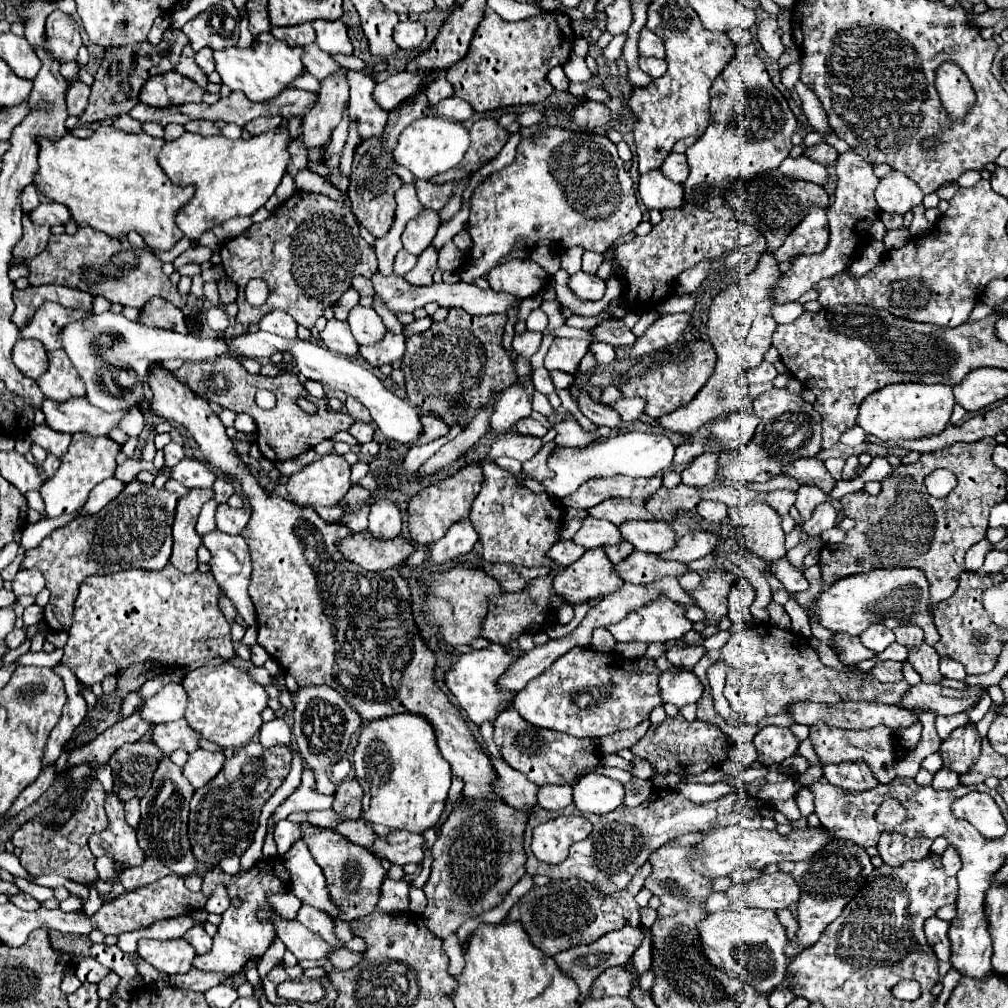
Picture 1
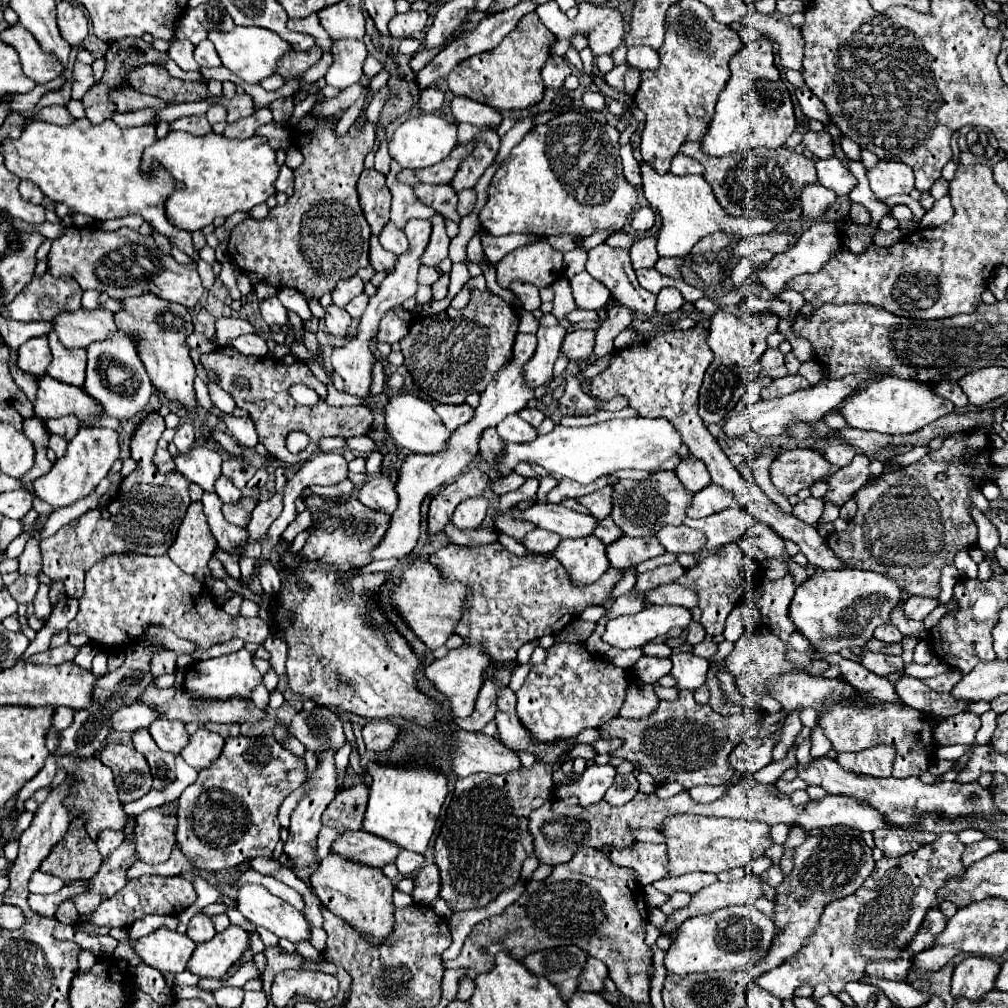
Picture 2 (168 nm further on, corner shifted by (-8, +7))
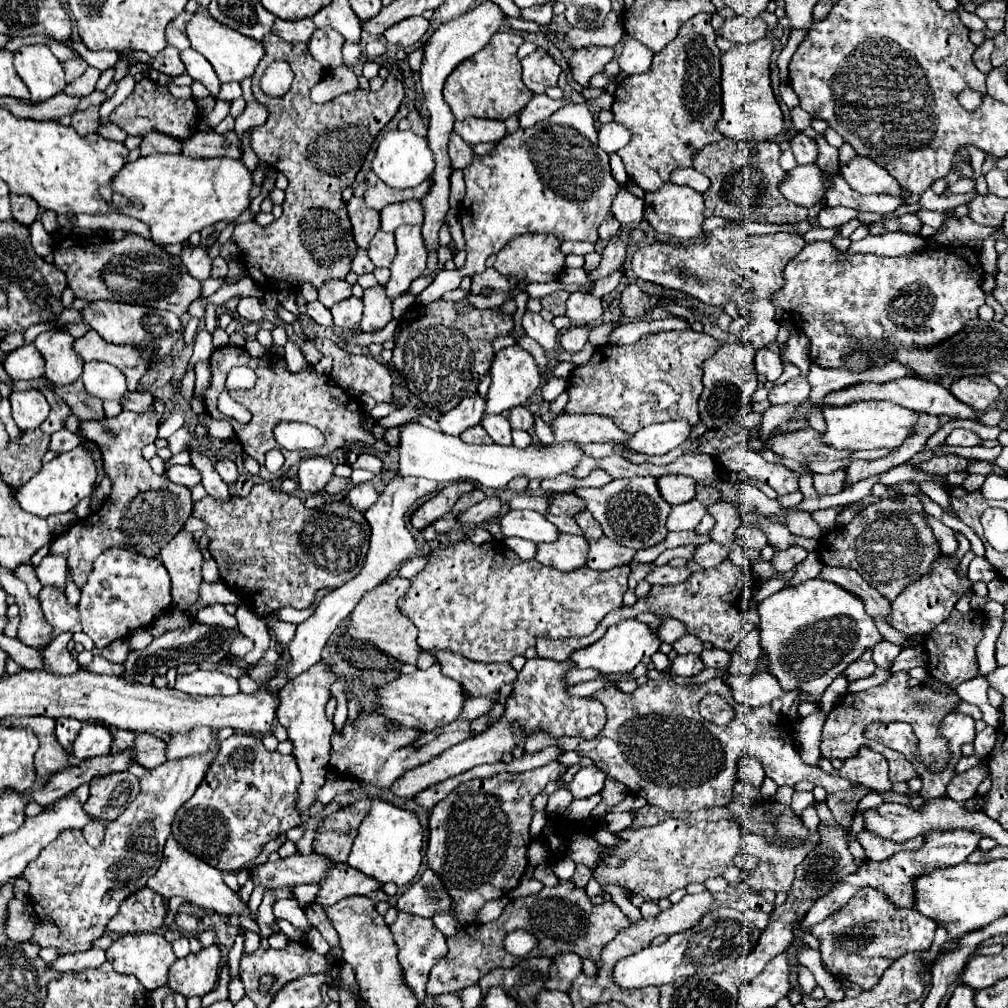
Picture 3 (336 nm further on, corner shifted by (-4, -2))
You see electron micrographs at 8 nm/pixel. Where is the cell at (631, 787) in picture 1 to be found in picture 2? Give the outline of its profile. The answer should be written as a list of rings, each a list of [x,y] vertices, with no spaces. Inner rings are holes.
[[[619,773],[615,777],[613,787],[607,791],[605,801],[609,801],[611,805],[625,805],[637,793],[639,793],[639,781],[635,779],[635,775],[633,773]]]

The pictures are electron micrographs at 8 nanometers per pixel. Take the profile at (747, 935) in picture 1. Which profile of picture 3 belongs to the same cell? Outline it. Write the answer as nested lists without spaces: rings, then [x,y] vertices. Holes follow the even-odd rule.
[[[719,906],[707,912],[693,928],[669,936],[661,946],[647,946],[633,956],[621,958],[621,962],[617,962],[613,968],[613,984],[617,984],[621,990],[637,990],[645,986],[663,986],[681,976],[715,974],[753,950],[759,936],[761,932],[743,914],[739,914],[735,908]]]

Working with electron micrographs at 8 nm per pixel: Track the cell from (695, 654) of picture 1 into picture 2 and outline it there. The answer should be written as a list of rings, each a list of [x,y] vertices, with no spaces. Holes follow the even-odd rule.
[[[701,641],[693,647],[693,655],[703,657],[703,659],[711,659],[715,653],[717,653],[717,643],[713,641]]]

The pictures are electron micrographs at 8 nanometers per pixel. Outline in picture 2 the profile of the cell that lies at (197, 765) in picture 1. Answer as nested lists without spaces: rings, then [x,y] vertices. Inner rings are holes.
[[[199,729],[197,733],[193,733],[189,737],[189,745],[181,751],[183,759],[197,771],[203,771],[207,767],[211,767],[211,763],[217,759],[217,755],[221,755],[225,745],[225,739],[217,733]]]

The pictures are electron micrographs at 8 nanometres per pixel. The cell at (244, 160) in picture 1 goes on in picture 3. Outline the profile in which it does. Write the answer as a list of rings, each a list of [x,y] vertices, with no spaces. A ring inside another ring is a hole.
[[[151,154],[145,158],[139,158],[135,162],[127,162],[125,168],[111,180],[111,184],[105,184],[101,188],[101,196],[105,196],[105,202],[109,204],[111,194],[119,192],[129,202],[121,210],[121,214],[137,218],[145,222],[151,230],[151,240],[159,246],[185,242],[193,232],[199,232],[205,226],[211,226],[219,220],[233,222],[241,216],[241,212],[249,206],[249,190],[253,188],[251,172],[245,168],[241,160],[233,158],[187,158],[181,154]]]

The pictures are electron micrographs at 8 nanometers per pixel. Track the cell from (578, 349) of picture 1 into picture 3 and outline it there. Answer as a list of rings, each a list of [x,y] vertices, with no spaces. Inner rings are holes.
[[[571,326],[571,328],[567,328],[567,330],[559,336],[559,346],[561,346],[565,352],[579,352],[579,350],[585,346],[587,336],[589,336],[589,330],[587,330],[587,328]]]

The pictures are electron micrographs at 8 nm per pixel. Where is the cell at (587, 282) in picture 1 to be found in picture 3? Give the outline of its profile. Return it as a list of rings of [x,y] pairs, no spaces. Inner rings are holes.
[[[573,292],[567,300],[567,318],[575,326],[589,326],[603,314],[601,300],[593,294]]]

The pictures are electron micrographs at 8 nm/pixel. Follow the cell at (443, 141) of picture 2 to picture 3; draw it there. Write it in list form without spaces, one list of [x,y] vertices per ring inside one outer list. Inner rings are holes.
[[[393,130],[387,132],[379,146],[377,146],[377,154],[373,158],[373,172],[389,186],[393,188],[413,188],[417,184],[421,184],[423,180],[427,180],[433,172],[435,164],[433,164],[433,152],[427,146],[427,140],[413,134],[413,132],[401,132],[401,130]]]

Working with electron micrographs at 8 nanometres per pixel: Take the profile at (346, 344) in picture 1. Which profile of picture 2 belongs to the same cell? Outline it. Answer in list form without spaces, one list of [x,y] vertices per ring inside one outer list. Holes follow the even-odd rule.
[[[331,305],[329,309],[327,309],[327,315],[325,315],[325,325],[327,325],[327,331],[335,337],[335,339],[345,339],[347,337],[347,331],[349,331],[349,327],[351,327],[351,315],[345,311],[345,309],[341,309],[341,307],[337,307],[337,305]]]

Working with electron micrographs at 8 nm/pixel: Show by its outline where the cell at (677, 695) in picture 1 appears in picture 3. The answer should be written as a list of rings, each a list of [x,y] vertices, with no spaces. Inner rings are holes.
[[[683,654],[677,656],[673,660],[673,668],[671,668],[671,676],[695,676],[703,670],[703,662],[697,654]]]

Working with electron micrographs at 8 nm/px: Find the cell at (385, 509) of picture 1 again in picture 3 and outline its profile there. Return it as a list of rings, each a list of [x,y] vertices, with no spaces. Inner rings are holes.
[[[357,484],[357,486],[349,486],[347,498],[355,510],[365,512],[365,510],[369,510],[369,506],[373,506],[377,502],[379,496],[371,484]]]

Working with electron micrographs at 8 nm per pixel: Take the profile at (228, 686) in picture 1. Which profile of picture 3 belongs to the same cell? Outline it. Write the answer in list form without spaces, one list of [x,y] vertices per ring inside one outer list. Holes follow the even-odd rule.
[[[195,670],[191,674],[177,674],[175,688],[179,692],[187,692],[195,696],[233,696],[239,692],[237,680],[217,670],[213,672]]]

